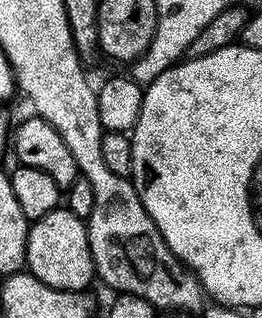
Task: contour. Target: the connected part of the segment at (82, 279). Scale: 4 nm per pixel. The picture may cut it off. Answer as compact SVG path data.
M60 207L34 222L27 231L26 268L34 277L41 279L41 283L49 283L49 287L86 290L96 272L84 218Z

